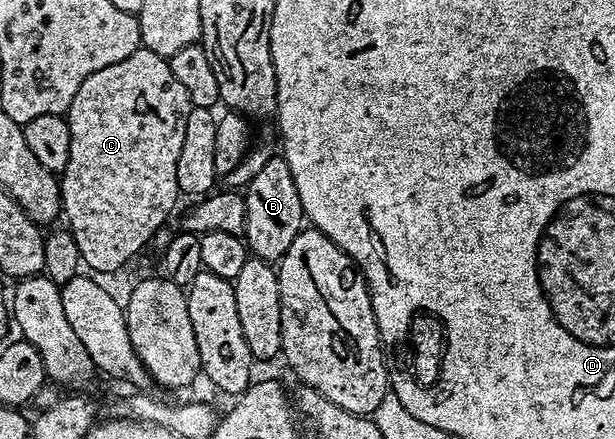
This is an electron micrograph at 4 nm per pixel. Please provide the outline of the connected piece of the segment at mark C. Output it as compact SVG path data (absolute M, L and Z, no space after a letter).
M147 49L136 50L127 56L127 60L119 60L119 64L111 64L111 68L99 68L75 92L75 100L71 100L67 111L67 121L71 132L71 156L67 160L65 169L60 171L59 181L61 184L61 209L64 221L67 223L68 230L75 236L75 244L79 244L82 263L89 266L98 275L113 274L120 266L125 266L149 241L153 238L153 233L164 224L169 218L169 213L173 210L173 205L179 199L177 188L177 177L175 168L179 164L179 148L183 148L183 128L187 124L187 116L191 109L191 103L187 96L187 88L175 80L175 72L171 72L168 61L160 58L155 52Z

